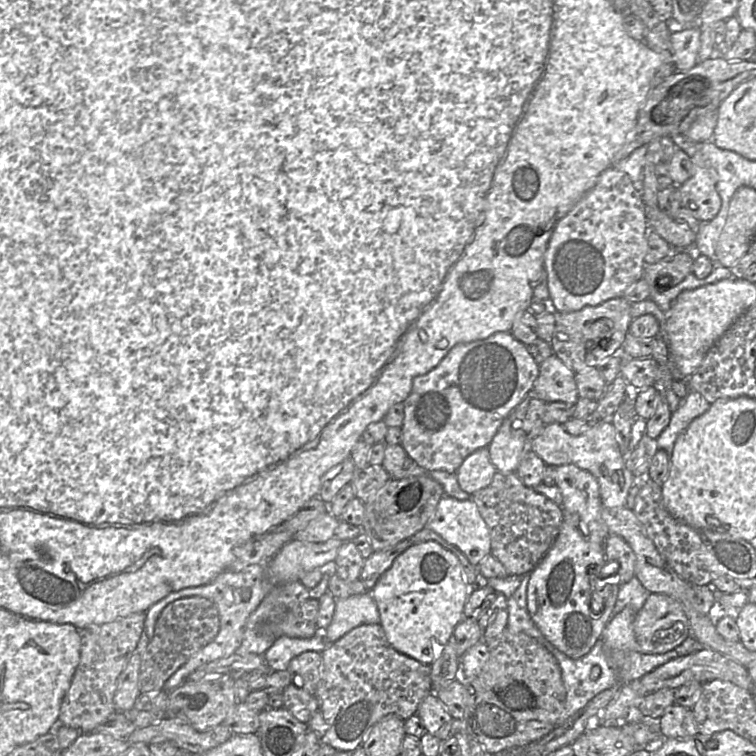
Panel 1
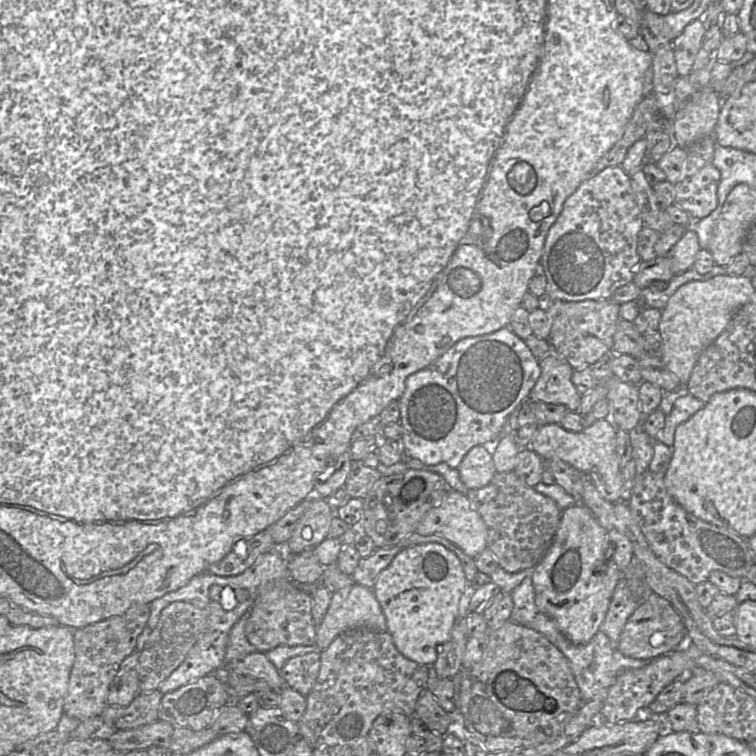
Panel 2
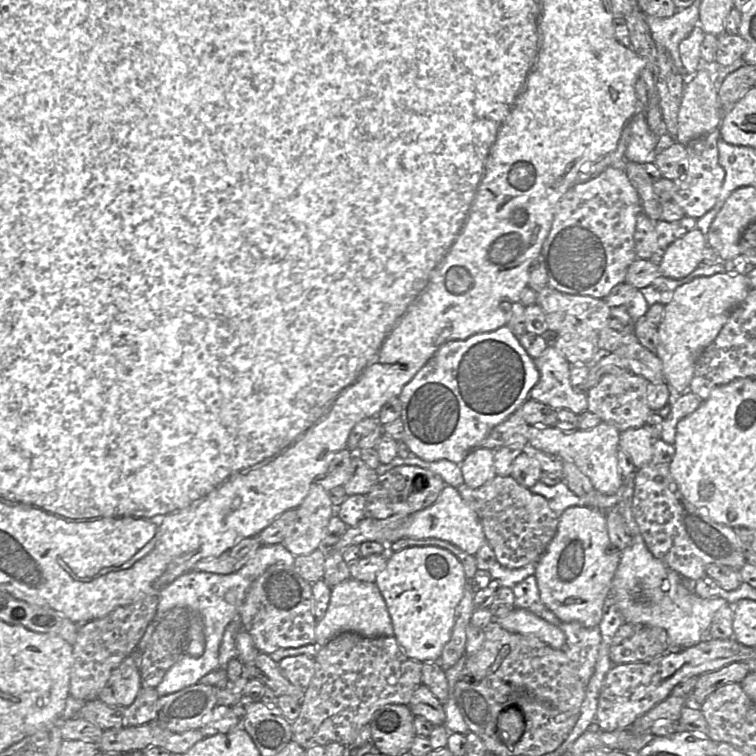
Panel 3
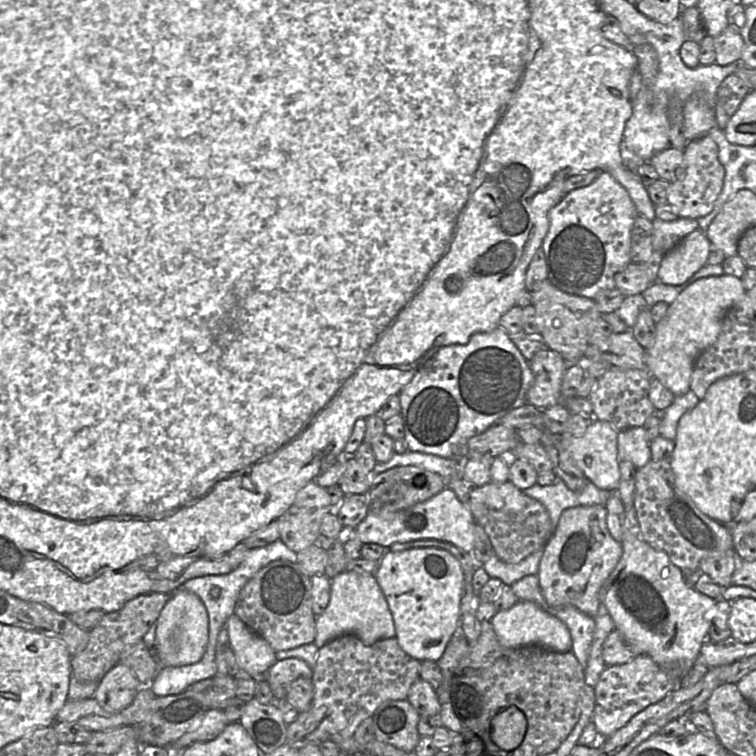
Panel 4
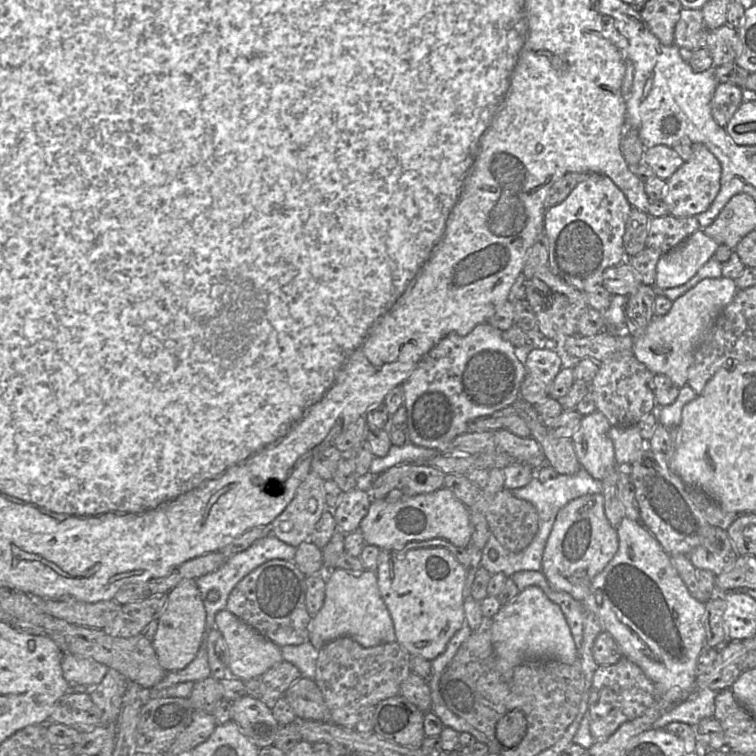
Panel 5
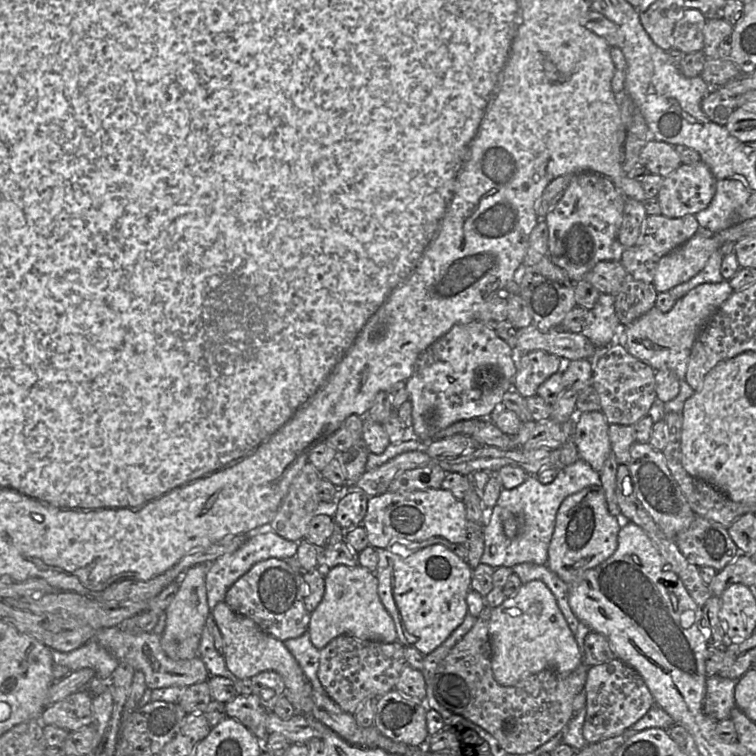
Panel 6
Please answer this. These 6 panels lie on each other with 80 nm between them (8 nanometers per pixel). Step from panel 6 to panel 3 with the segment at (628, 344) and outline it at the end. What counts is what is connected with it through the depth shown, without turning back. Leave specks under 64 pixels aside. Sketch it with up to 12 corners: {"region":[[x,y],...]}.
{"region":[[745,274],[695,278],[657,327],[668,387],[689,385],[699,356],[749,291]]}

